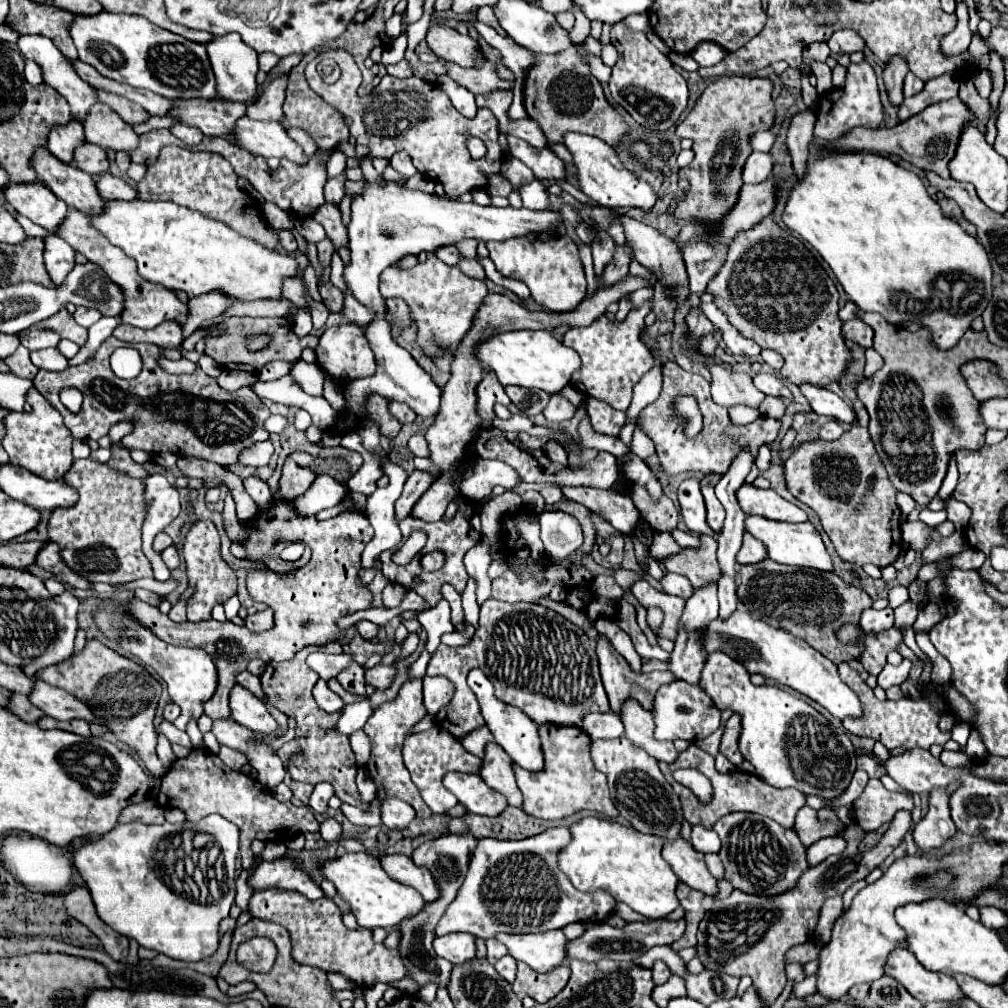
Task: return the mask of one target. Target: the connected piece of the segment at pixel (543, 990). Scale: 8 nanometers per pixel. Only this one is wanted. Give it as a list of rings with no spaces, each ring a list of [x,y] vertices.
[[[517,962],[517,978],[513,982],[513,992],[527,994],[537,1004],[543,1004],[555,998],[565,988],[567,980],[569,980],[569,966],[559,966],[549,974],[539,974],[531,970],[527,964]]]

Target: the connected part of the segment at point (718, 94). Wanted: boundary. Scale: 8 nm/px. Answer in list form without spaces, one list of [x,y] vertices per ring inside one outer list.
[[[721,76],[711,82],[689,116],[677,126],[681,138],[693,140],[695,158],[689,166],[679,168],[679,178],[689,180],[685,198],[675,206],[675,218],[719,222],[739,198],[743,186],[743,162],[751,154],[749,138],[759,130],[769,130],[775,124],[775,104],[771,98],[773,82],[755,76]]]

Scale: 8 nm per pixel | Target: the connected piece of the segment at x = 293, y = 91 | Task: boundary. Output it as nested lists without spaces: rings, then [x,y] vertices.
[[[313,51],[305,55],[301,60],[301,64],[295,66],[295,68],[291,68],[291,72],[289,72],[287,98],[285,98],[285,104],[283,104],[283,112],[285,112],[283,126],[285,128],[289,128],[289,126],[293,128],[295,126],[295,128],[307,130],[313,136],[317,148],[323,150],[323,152],[329,152],[329,150],[335,150],[335,146],[339,146],[339,144],[343,144],[343,142],[349,140],[349,128],[345,124],[345,116],[341,112],[337,112],[335,108],[331,108],[319,94],[315,94],[309,88],[305,76],[303,76],[303,68],[307,66],[307,62],[313,60],[313,55],[315,56]]]

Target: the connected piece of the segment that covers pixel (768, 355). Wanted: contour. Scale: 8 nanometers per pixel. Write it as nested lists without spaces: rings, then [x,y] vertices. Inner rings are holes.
[[[761,350],[761,358],[763,358],[775,372],[779,372],[781,366],[783,366],[783,358],[781,358],[777,352],[773,352],[773,350]]]

